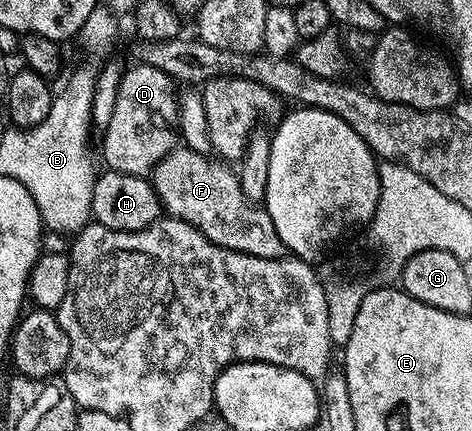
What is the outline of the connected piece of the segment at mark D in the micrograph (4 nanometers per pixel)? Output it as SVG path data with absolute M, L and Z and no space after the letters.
M132 64L124 72L121 79L121 87L117 87L117 104L113 107L113 119L109 119L109 127L102 130L103 137L103 161L107 169L118 173L128 173L138 177L147 177L154 170L165 155L169 155L177 147L178 96L176 82L171 76L157 67Z

